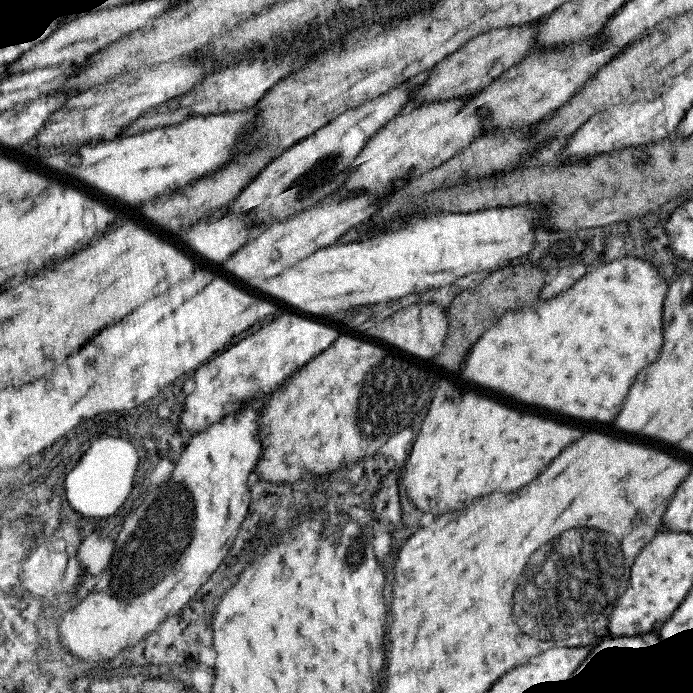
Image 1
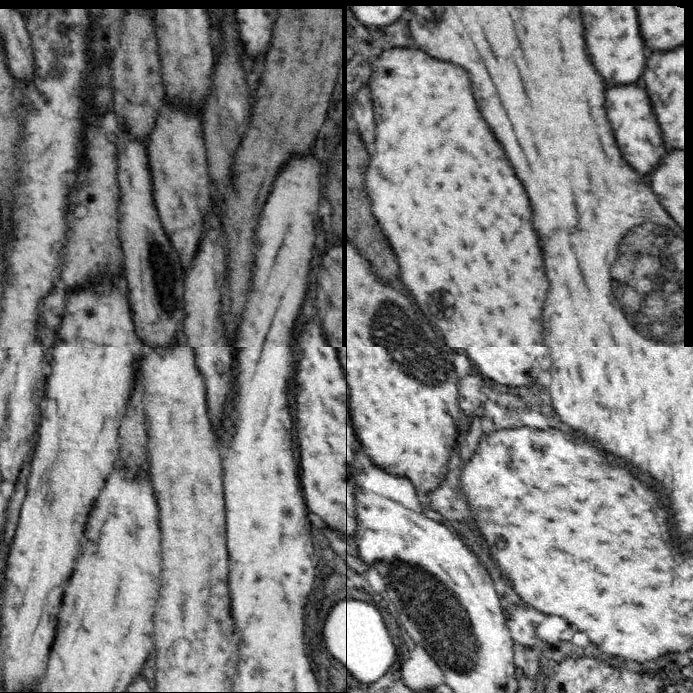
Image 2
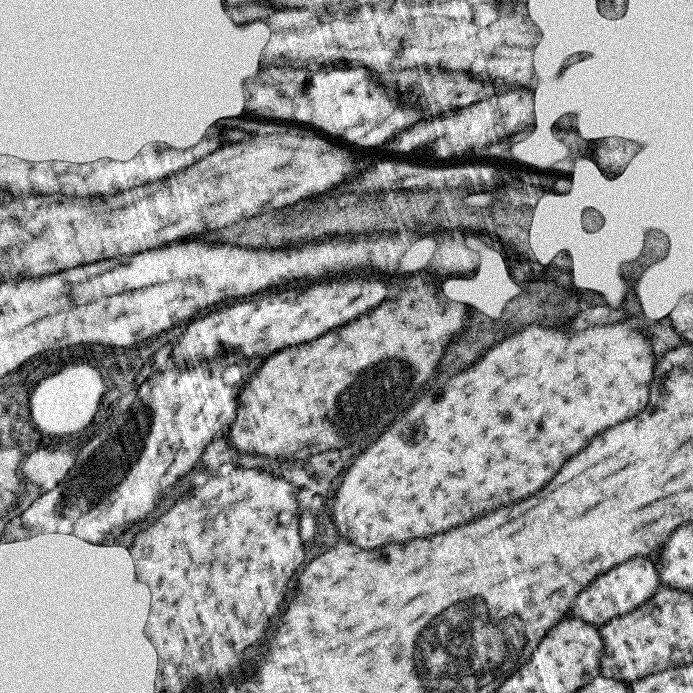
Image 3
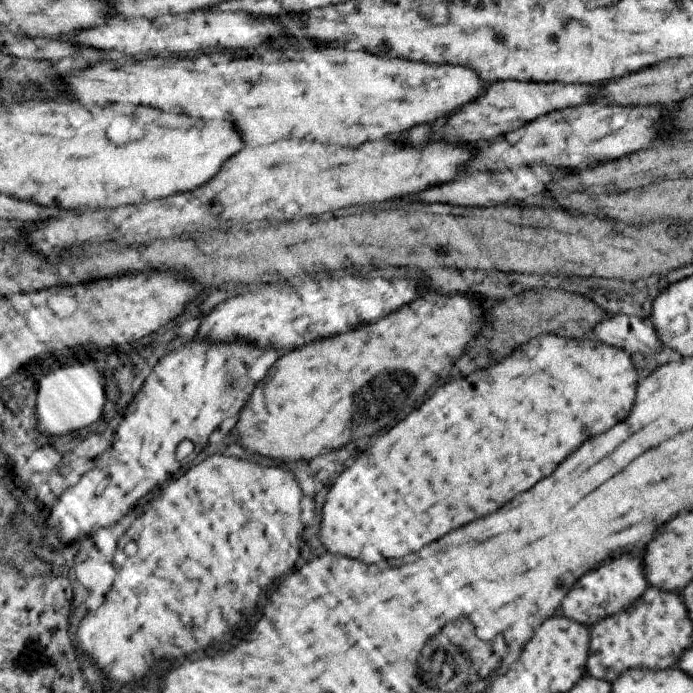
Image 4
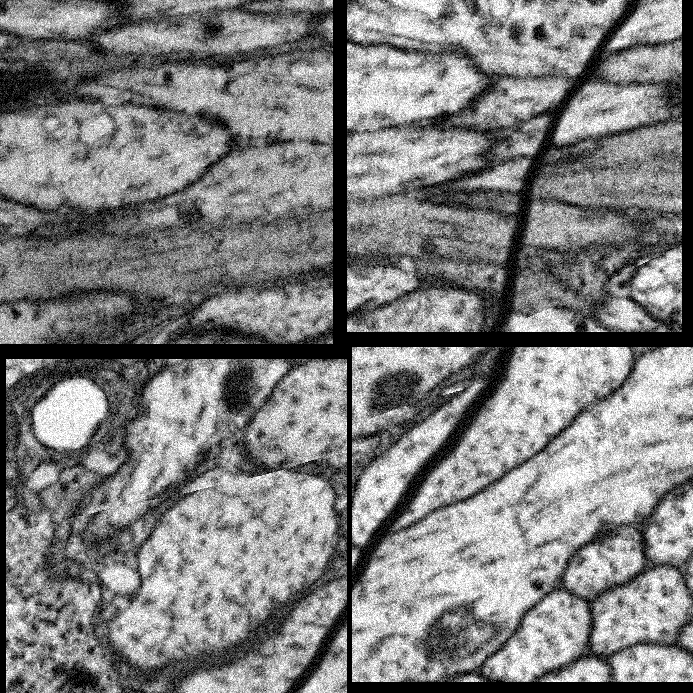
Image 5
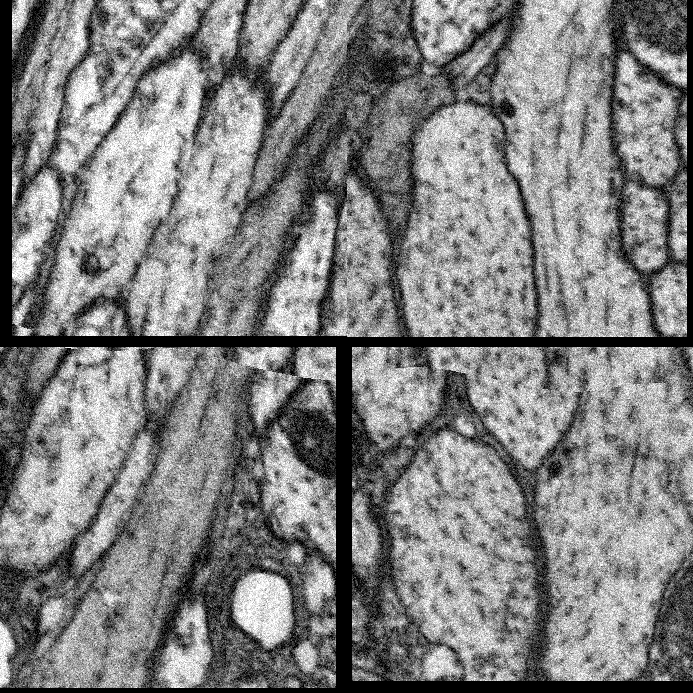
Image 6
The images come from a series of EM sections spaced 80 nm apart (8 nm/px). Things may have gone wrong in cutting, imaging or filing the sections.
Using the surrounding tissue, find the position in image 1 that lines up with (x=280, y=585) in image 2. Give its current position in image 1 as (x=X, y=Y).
(x=116, y=377)

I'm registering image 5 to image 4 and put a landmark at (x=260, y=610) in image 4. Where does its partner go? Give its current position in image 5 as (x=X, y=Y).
(x=294, y=625)

